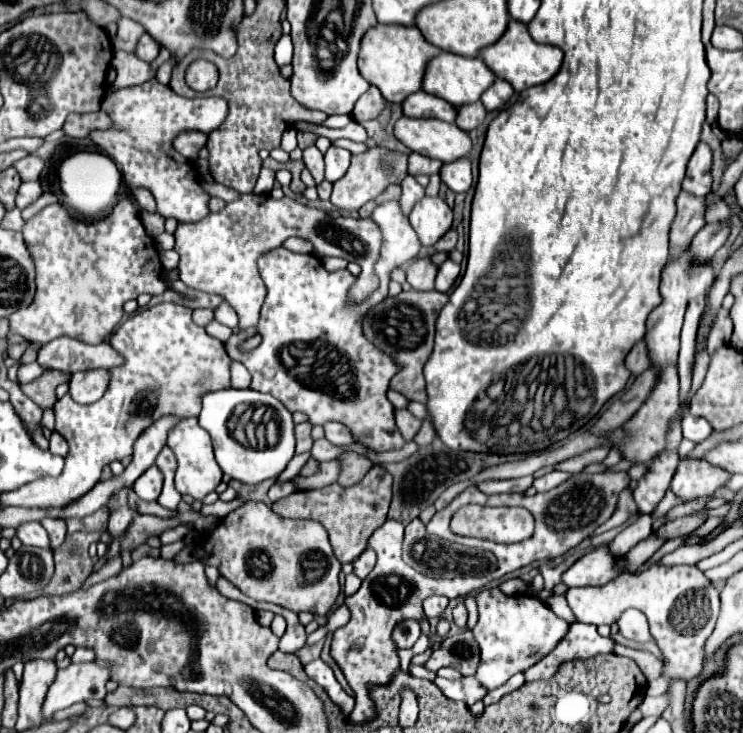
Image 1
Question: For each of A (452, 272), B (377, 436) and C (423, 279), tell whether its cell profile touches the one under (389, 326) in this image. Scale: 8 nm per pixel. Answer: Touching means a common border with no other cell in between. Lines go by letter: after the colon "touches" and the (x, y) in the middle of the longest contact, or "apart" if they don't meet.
A: touches (440, 291)
B: touches (376, 345)
C: touches (421, 290)

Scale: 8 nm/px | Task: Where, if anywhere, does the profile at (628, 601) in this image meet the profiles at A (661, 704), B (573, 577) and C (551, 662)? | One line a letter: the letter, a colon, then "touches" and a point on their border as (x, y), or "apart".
A: touches (656, 695)
B: touches (596, 586)
C: touches (588, 623)

